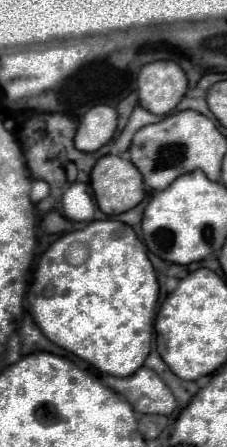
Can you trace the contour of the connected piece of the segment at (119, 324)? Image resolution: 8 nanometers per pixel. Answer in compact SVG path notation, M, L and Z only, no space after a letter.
M105 219L91 221L79 231L65 233L41 255L35 281L27 293L27 307L33 321L55 345L91 363L101 373L127 377L143 367L151 351L157 297L157 275L151 261L147 259L145 245L137 239L129 225L115 219Z

